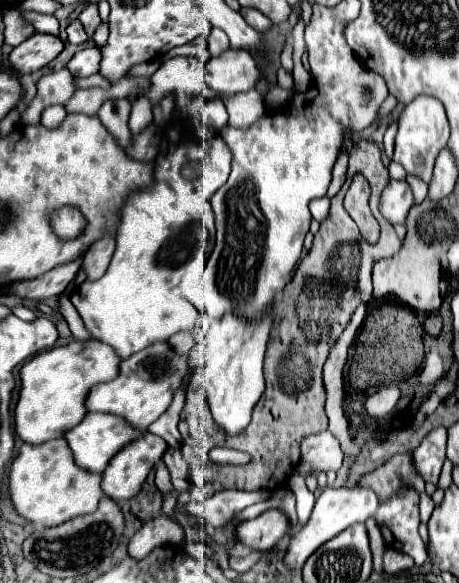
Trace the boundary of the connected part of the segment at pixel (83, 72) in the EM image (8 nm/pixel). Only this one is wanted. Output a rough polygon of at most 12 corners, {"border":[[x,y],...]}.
{"border":[[99,48],[77,52],[67,68],[75,78],[99,72]]}

